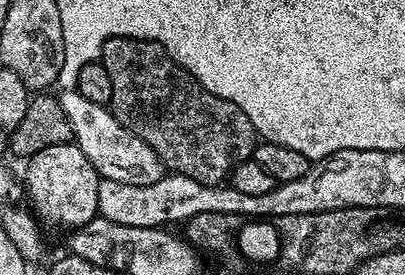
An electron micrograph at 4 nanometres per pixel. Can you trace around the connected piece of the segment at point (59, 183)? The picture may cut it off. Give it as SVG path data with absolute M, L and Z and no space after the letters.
M76 143L51 145L29 157L27 165L29 168L25 171L25 179L23 175L23 191L27 199L29 195L33 202L32 210L38 220L46 219L49 223L74 229L98 218L97 202L101 179L83 149L79 149Z

